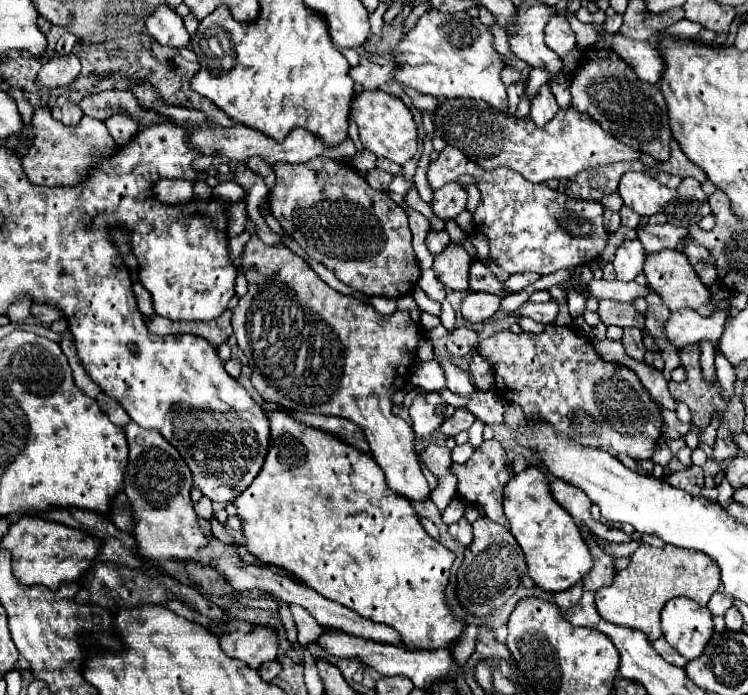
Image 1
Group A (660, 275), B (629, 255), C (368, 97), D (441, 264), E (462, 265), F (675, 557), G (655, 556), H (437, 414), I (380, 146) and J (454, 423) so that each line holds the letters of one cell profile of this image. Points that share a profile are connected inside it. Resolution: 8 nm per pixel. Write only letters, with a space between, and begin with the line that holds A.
A
B
C I
D E
F G
H
J

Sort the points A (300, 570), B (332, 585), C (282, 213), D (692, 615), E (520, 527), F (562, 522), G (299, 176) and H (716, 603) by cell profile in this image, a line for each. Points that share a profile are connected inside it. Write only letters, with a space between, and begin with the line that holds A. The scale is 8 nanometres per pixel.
A B
C G
D
E F
H

